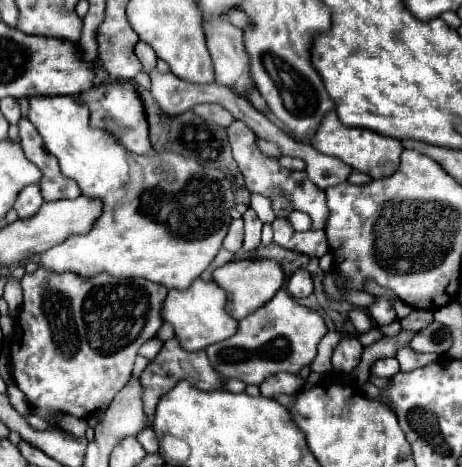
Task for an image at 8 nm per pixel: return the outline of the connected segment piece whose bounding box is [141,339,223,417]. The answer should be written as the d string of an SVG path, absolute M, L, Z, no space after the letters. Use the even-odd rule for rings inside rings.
M169 339L163 349L159 351L159 355L145 367L143 375L141 375L141 385L143 385L143 411L147 417L153 417L155 415L155 407L159 403L159 399L171 391L175 387L175 383L179 381L189 381L193 387L197 389L209 389L209 391L215 391L215 389L223 389L223 377L217 375L217 371L213 371L211 363L209 363L209 357L205 355L205 351L195 351L195 353L189 353L189 351L183 351L179 347L179 341L177 339Z

